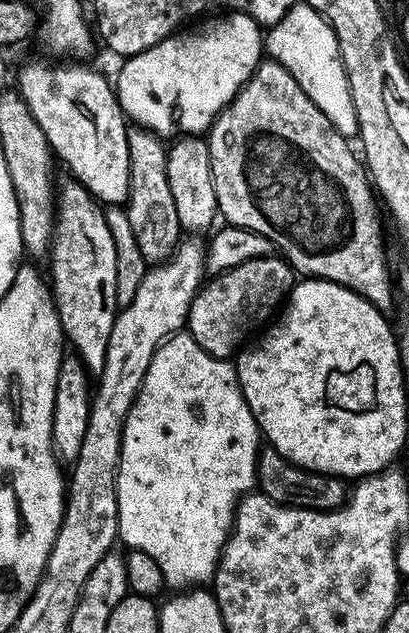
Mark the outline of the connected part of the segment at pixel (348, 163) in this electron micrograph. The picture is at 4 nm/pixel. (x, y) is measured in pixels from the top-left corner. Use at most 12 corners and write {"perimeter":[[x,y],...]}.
{"perimeter":[[261,60],[207,134],[216,208],[381,311],[361,158]]}

